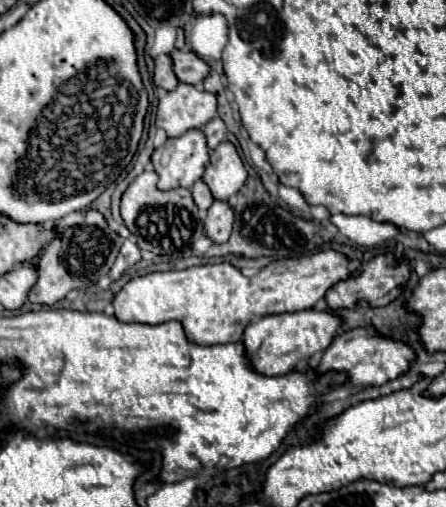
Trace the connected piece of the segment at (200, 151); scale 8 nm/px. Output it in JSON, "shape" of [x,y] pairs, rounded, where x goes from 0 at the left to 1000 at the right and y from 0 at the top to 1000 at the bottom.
{"shape":[[[424,254],[406,270],[374,274],[365,290],[348,294],[339,318],[357,345],[357,373],[424,373],[460,341],[469,318],[464,274],[451,254]]]}

